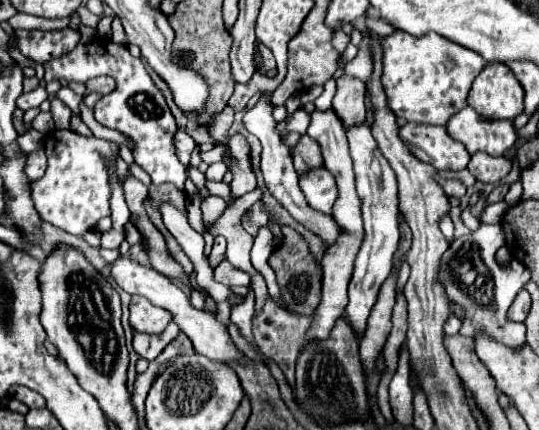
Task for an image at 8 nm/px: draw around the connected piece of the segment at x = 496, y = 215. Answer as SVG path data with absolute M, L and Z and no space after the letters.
M499 201L499 203L491 203L491 205L489 205L489 207L483 211L481 223L499 223L507 207L509 207L509 205L507 205L505 201Z

